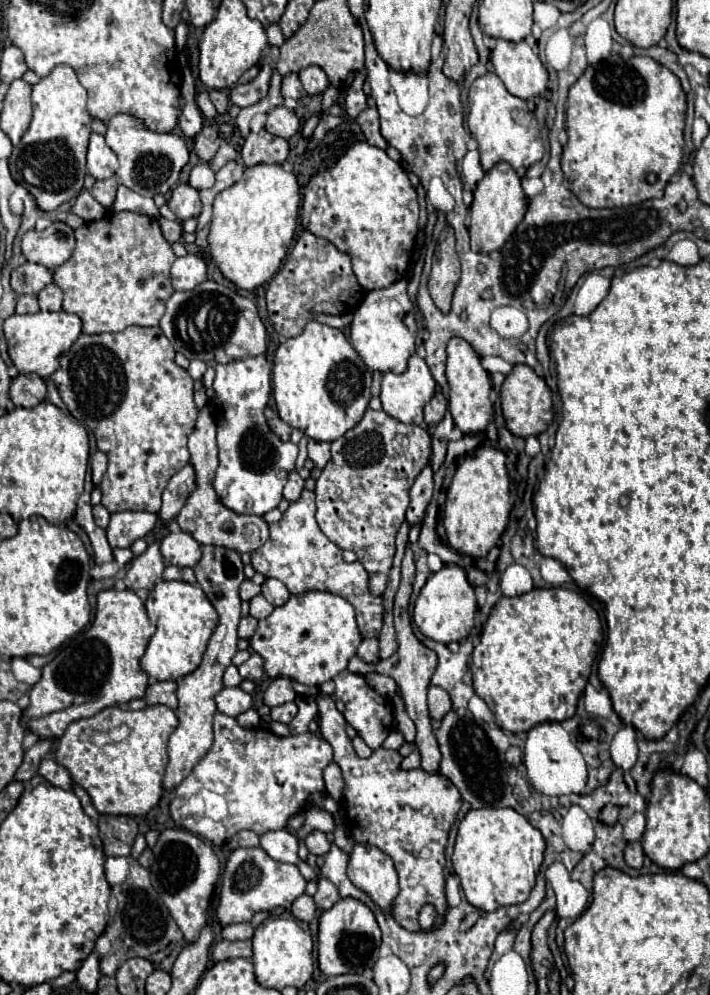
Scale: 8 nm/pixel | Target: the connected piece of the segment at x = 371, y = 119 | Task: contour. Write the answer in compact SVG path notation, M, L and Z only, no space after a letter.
M366 108L358 114L356 122L360 124L366 140L372 144L372 146L378 146L378 148L386 148L386 140L380 136L380 120L378 120L378 112L376 108Z

